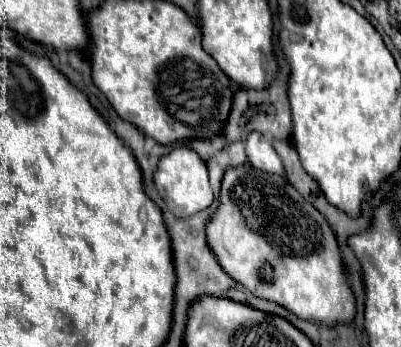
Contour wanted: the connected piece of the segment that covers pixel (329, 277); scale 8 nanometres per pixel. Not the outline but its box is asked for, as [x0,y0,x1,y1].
[206,165,356,325]

